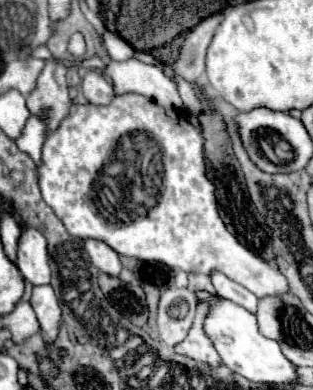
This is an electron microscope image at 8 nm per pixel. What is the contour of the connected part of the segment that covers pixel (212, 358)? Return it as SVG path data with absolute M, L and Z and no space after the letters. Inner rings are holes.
M200 301L196 305L196 319L188 331L188 337L178 343L174 347L174 351L178 355L184 355L184 357L190 357L194 361L200 361L200 363L206 363L210 367L220 367L222 361L218 357L218 351L214 349L210 337L206 337L204 329L202 329L202 321L206 319L206 313L210 311L210 305L206 305L206 301Z

